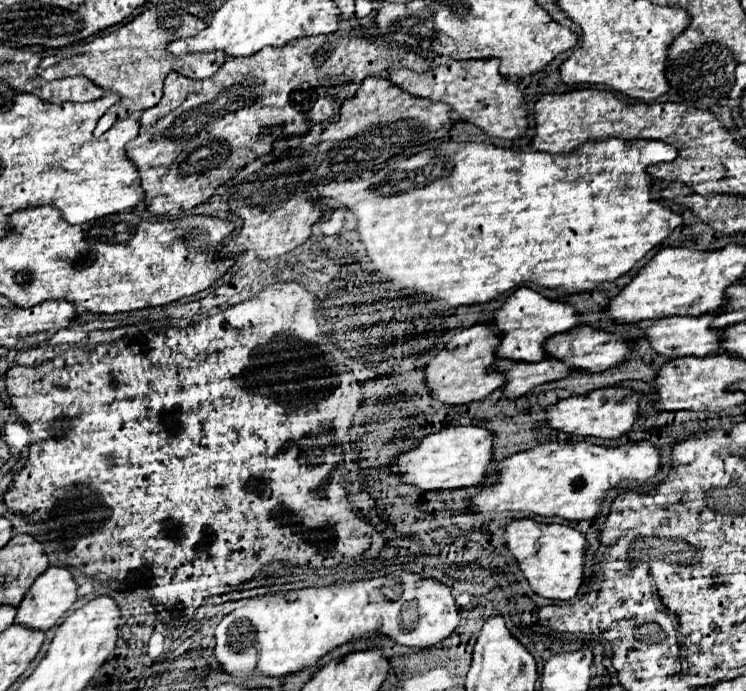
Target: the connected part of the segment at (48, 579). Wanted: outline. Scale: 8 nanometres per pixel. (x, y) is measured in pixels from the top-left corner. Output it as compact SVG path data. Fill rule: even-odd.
M48 568L26 592L14 624L42 632L50 630L76 602L76 588L68 568Z

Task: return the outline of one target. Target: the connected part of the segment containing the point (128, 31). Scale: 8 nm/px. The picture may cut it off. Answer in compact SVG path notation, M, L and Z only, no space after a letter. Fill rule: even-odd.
M166 2L166 4L156 4L150 6L146 12L136 16L132 22L118 26L110 34L96 36L92 42L92 48L84 54L72 56L62 60L60 64L54 64L46 70L40 68L40 76L44 80L58 80L58 78L68 78L68 76L86 76L94 84L98 84L102 90L112 90L122 96L122 100L112 106L98 122L94 136L102 136L108 128L112 128L114 122L126 118L132 112L144 112L152 106L156 106L162 98L162 86L168 70L168 44L174 40L180 40L184 36L196 36L200 30L204 30L208 24L204 18L192 16L186 12L186 8L178 6L176 2Z

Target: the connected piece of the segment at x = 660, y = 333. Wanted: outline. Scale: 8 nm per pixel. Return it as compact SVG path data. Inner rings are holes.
M714 314L704 316L670 316L656 320L644 330L652 350L666 358L710 356L720 348L720 330L708 328Z

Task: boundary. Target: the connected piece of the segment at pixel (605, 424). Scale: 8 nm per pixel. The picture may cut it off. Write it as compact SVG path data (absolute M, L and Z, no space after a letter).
M614 386L592 390L586 396L570 396L558 400L554 406L546 410L546 422L550 428L574 436L596 436L596 438L618 438L626 434L638 418L638 400L640 394L630 388Z

